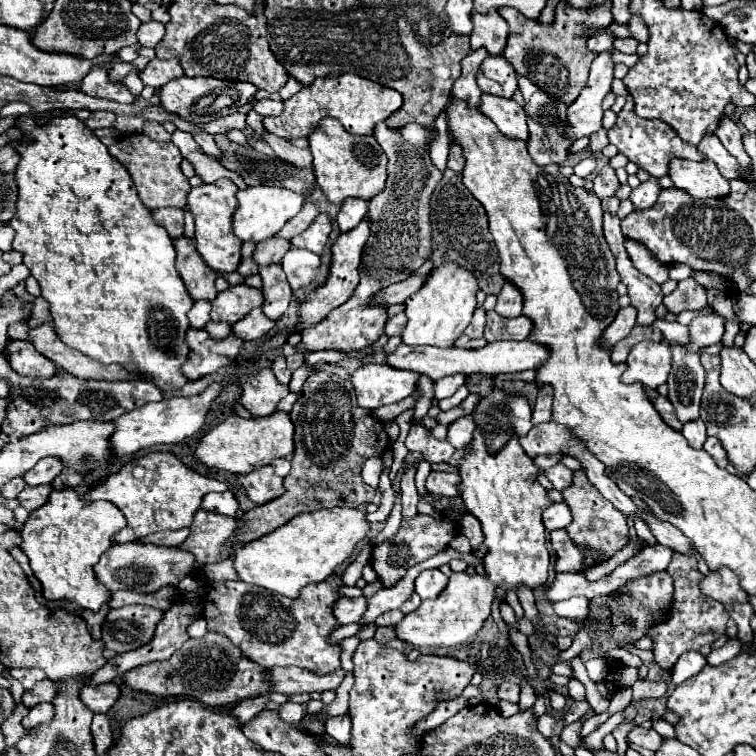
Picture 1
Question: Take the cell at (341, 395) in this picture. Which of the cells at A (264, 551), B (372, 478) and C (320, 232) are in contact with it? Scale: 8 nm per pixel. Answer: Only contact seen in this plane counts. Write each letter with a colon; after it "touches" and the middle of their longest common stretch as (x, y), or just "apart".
A: touches (300, 514)
B: touches (362, 476)
C: apart

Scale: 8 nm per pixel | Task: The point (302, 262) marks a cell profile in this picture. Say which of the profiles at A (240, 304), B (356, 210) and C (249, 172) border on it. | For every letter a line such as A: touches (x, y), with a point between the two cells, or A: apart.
A: apart
B: apart
C: apart

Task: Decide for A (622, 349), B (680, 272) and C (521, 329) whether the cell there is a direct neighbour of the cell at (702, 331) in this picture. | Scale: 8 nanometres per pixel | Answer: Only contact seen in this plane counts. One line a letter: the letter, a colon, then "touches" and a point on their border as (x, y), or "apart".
A: apart
B: apart
C: apart

